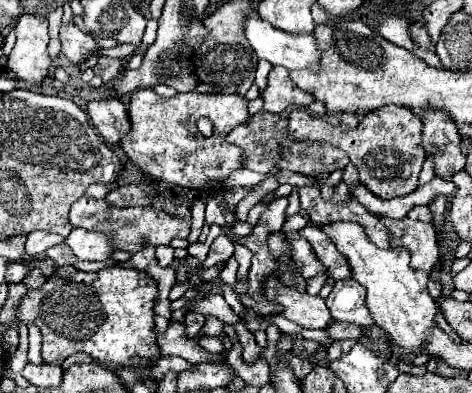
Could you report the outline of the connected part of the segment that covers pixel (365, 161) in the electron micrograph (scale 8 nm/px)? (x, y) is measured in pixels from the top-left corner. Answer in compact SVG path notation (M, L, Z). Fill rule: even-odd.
M404 107L378 109L376 113L366 113L356 127L340 129L330 125L320 117L312 117L306 109L296 109L290 113L288 133L292 139L308 141L328 141L348 153L350 163L358 169L360 183L366 185L380 199L394 199L412 193L418 187L418 175L422 169L422 149L420 149L420 119Z

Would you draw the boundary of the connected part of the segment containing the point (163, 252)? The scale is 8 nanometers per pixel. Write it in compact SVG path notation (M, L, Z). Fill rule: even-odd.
M170 245L159 246L156 249L156 261L162 265L162 267L168 267L174 259L174 249Z

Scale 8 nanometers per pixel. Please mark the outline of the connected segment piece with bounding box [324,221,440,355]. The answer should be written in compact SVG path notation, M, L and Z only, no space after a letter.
M340 221L334 225L326 225L324 233L334 241L336 249L350 261L354 279L366 287L368 291L366 305L376 325L382 325L382 329L406 353L410 355L416 355L416 351L420 353L422 345L426 343L426 331L436 325L436 315L440 311L436 309L434 299L428 295L426 289L428 275L422 271L414 271L408 265L410 255L406 249L380 249L374 243L370 243L366 239L364 229L358 223Z

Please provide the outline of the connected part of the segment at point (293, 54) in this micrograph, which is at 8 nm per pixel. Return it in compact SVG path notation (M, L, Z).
M248 17L246 39L258 59L266 59L272 65L282 65L286 69L308 69L310 73L318 73L320 69L320 47L314 35L284 33L260 17Z

